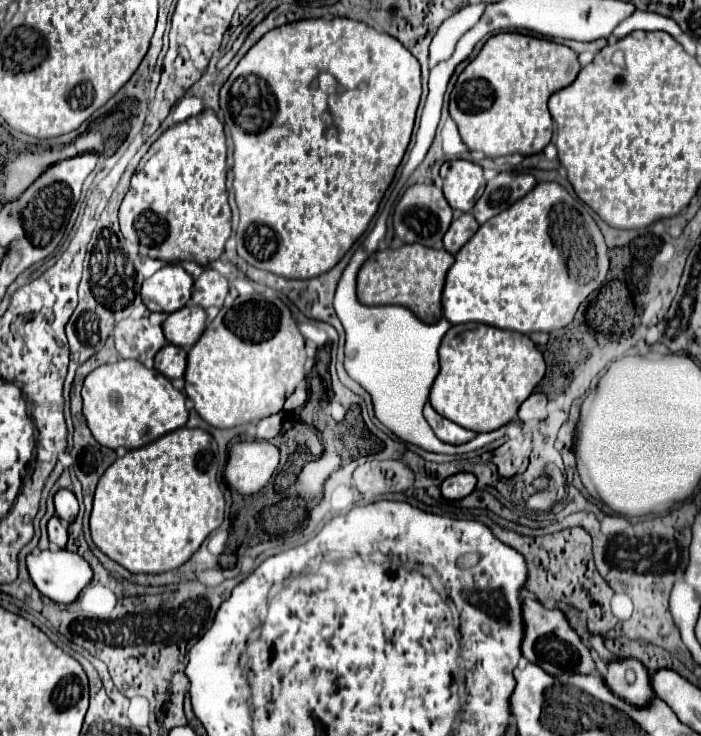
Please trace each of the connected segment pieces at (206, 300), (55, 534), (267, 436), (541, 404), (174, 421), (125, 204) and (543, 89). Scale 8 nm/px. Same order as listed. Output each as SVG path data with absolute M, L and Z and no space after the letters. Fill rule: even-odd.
M206 268L196 278L196 282L194 282L192 302L196 306L202 306L202 308L210 308L210 306L222 308L226 294L228 294L228 282L226 282L226 278L218 270Z
M56 516L50 518L50 522L48 522L48 536L50 536L52 544L56 544L58 548L66 548L66 542L68 542L66 524L62 524Z
M274 414L274 416L268 416L258 422L256 438L258 440L272 440L274 436L280 434L280 430L282 430L282 414Z
M534 392L518 410L518 418L522 422L530 422L530 420L546 420L548 418L548 410L546 410L546 396L542 392Z
M118 360L116 364L98 366L84 380L82 388L84 416L92 436L106 448L140 448L160 436L182 428L188 420L186 394L176 390L172 382L158 370L146 368L138 360Z
M204 110L166 130L140 160L130 190L120 206L120 230L126 240L136 242L142 256L158 260L190 260L208 266L220 258L232 232L232 214L226 190L226 134L214 110Z
M500 32L492 36L484 44L480 54L458 76L456 86L450 94L450 116L458 124L462 142L470 150L484 152L488 158L508 156L516 152L522 156L540 154L552 140L552 118L548 112L548 98L550 94L570 86L576 80L578 72L578 54L568 46L518 32Z

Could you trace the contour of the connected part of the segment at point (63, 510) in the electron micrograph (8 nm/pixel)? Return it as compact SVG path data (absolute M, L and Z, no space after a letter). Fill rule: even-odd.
M60 490L54 496L54 506L58 512L58 518L64 520L66 524L72 524L78 516L78 500L70 490Z

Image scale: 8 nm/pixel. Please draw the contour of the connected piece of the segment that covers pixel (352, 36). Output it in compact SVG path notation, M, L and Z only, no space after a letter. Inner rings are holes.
M310 18L274 28L266 36L262 36L262 40L258 40L258 44L252 46L248 54L238 62L236 70L230 74L230 78L220 90L220 104L228 104L230 116L226 118L226 124L234 140L234 168L232 168L234 196L240 208L240 224L236 232L238 256L244 258L248 264L252 264L254 268L268 270L284 278L308 280L332 270L340 262L340 258L352 248L352 244L366 232L384 192L394 180L396 168L400 166L412 136L420 94L422 84L418 60L390 34L378 32L372 26L366 26L364 22L348 18L332 18L332 20Z

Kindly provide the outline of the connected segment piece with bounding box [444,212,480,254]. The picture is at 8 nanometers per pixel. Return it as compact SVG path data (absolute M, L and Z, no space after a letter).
M466 212L466 214L460 214L448 228L446 236L444 236L444 248L450 252L450 254L456 254L474 234L476 230L480 228L480 224L476 222L476 218Z

